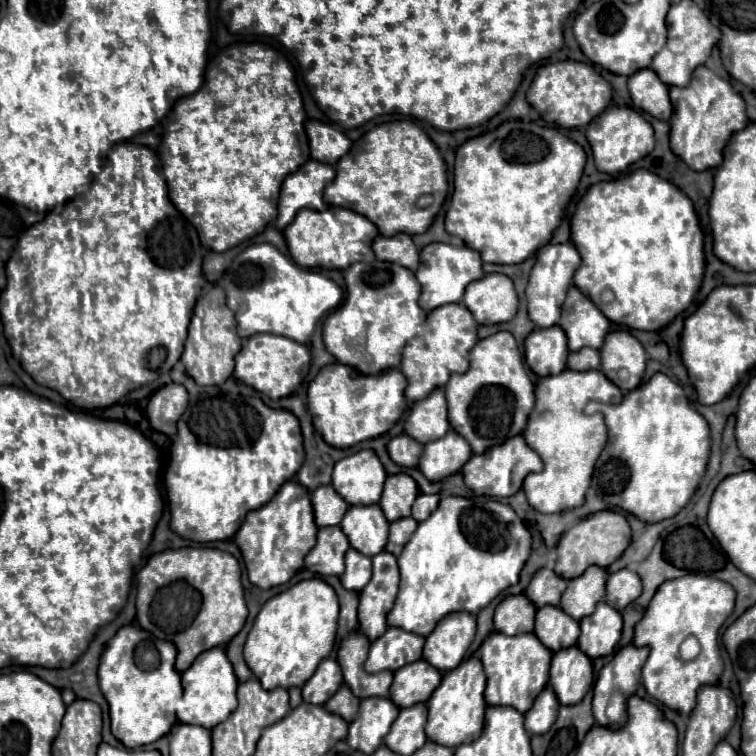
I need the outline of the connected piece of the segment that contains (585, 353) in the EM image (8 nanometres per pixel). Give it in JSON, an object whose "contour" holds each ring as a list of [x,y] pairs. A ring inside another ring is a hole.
{"contour":[[[580,349],[576,353],[570,353],[568,369],[572,369],[572,371],[600,369],[600,353],[596,349]]]}

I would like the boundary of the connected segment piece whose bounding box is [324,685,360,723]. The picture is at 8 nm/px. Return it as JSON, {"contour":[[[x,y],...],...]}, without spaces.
{"contour":[[[348,685],[340,687],[340,693],[336,693],[336,697],[332,697],[332,701],[326,701],[326,711],[340,715],[346,723],[352,723],[358,715],[358,707],[360,707],[360,699],[356,695],[352,695],[352,691],[348,689]]]}

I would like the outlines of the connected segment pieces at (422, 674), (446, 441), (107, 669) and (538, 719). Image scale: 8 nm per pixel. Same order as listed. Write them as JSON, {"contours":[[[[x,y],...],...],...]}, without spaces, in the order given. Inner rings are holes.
{"contours":[[[[424,659],[414,661],[412,665],[404,665],[404,669],[394,673],[390,699],[400,709],[416,703],[426,703],[440,681],[442,673],[438,669],[432,669],[432,665],[428,665]]],[[[450,429],[440,441],[424,445],[418,467],[428,481],[442,481],[444,477],[458,473],[468,457],[472,457],[468,441],[464,441],[464,437]]],[[[138,625],[122,627],[100,657],[100,689],[110,703],[112,733],[126,747],[148,745],[168,735],[176,723],[176,701],[182,697],[180,673],[174,669],[176,647],[168,641],[156,641]]],[[[548,685],[544,689],[544,693],[540,693],[540,697],[536,697],[532,709],[524,715],[524,725],[526,725],[528,733],[530,735],[546,733],[556,721],[559,707],[560,703],[556,701],[556,695],[552,693],[552,687]]]]}

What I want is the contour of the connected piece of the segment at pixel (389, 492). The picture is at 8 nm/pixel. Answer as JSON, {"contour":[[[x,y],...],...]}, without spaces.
{"contour":[[[406,473],[388,475],[388,479],[384,483],[380,507],[382,507],[384,515],[388,517],[388,521],[396,521],[400,517],[410,515],[410,507],[416,497],[418,497],[418,485],[410,475],[406,475]]]}

